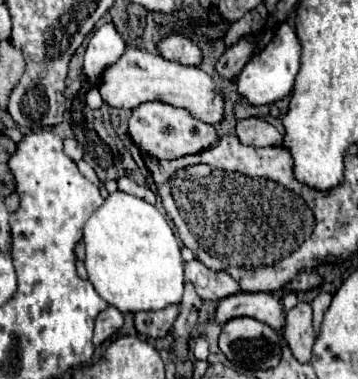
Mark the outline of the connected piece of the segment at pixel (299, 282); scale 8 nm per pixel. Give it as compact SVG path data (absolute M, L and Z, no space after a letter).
M299 273L293 281L289 281L285 287L283 287L283 291L307 291L307 289L313 289L313 287L317 287L321 283L321 277L317 275L317 273L313 273L313 277L309 275L309 273Z

